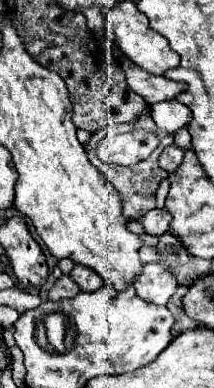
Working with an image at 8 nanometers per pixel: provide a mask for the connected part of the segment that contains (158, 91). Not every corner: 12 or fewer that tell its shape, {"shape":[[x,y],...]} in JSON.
{"shape":[[125,59],[127,85],[149,105],[175,99],[185,83]]}

